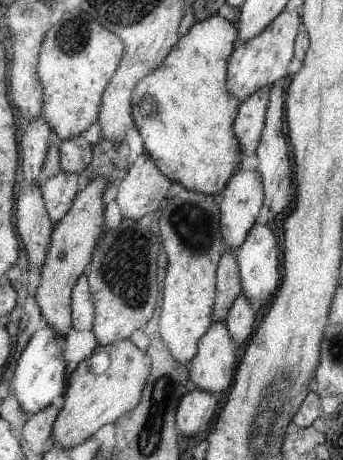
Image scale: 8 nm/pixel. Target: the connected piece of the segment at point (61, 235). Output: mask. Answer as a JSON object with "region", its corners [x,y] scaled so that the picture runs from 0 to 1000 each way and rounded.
{"region":[[[283,385],[222,428],[204,461],[163,489],[163,498],[155,498],[134,546],[120,615],[102,646],[111,667],[140,700],[137,709],[157,711],[175,733],[195,733],[213,711],[207,639],[227,602],[245,593],[245,580],[262,572],[262,563],[271,563],[268,550],[277,550],[274,533],[286,524],[306,463],[297,446],[303,402],[309,393],[297,385]]]}

